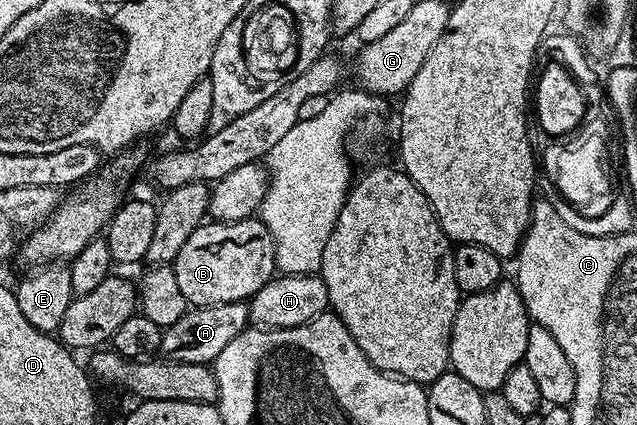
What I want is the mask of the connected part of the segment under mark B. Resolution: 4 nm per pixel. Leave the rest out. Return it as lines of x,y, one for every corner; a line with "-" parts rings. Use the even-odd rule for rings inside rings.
259,218
227,222
226,224
220,222
200,224
195,230
195,234
191,234
191,238
187,238
187,243
184,244
183,250
179,250
172,265
183,298
189,305
198,308
223,302
248,301
268,280
273,279
277,267
273,239
267,226

